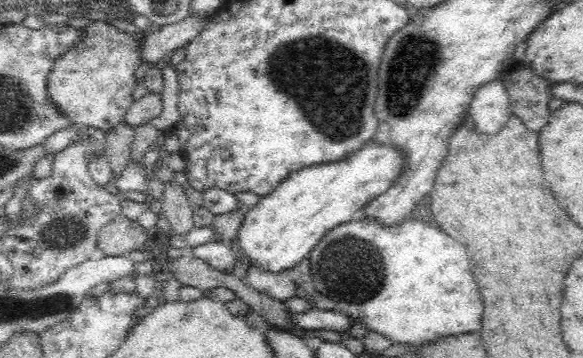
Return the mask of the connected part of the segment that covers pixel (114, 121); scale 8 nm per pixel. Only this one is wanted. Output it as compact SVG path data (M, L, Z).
M96 21L86 27L84 42L60 56L47 78L47 98L70 123L80 128L100 129L108 133L124 121L133 103L136 70L141 63L141 44L118 28Z

